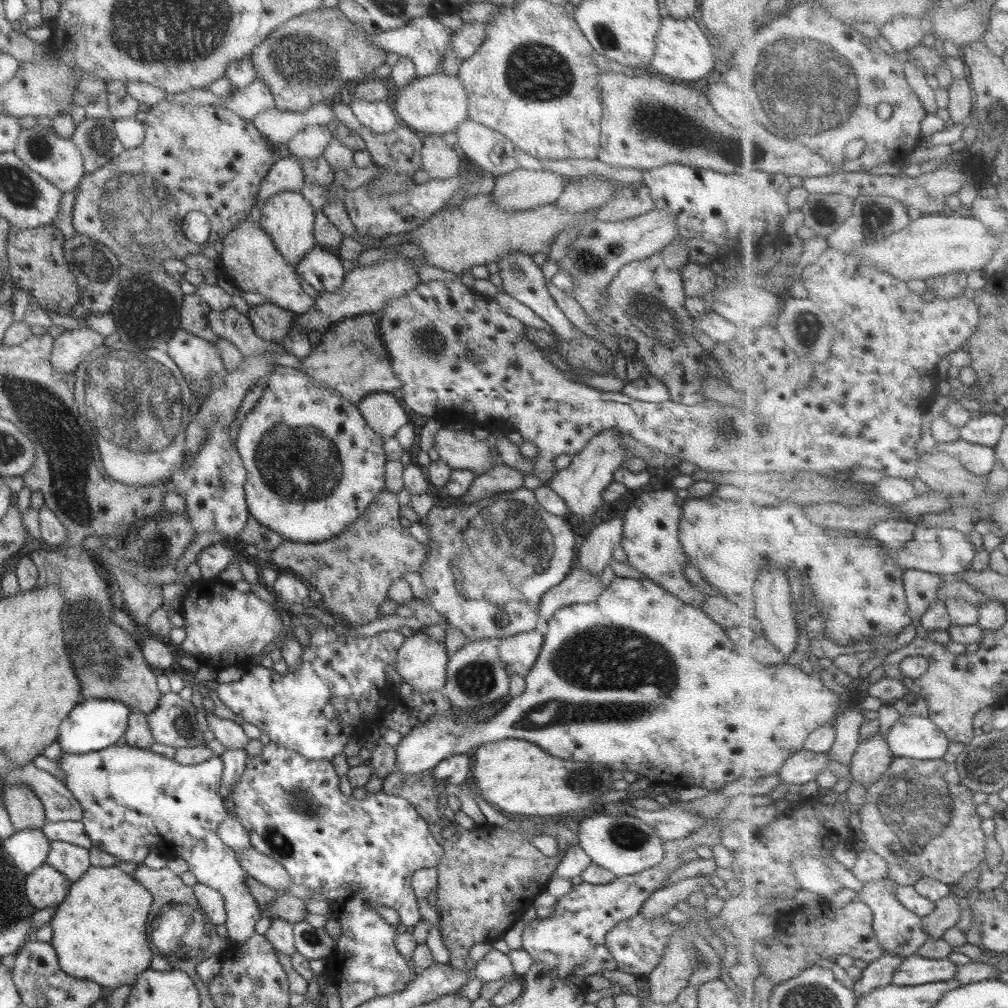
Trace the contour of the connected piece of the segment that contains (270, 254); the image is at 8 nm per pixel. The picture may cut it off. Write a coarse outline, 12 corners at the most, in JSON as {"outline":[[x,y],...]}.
{"outline":[[250,213],[220,241],[219,272],[296,315],[315,299]]}

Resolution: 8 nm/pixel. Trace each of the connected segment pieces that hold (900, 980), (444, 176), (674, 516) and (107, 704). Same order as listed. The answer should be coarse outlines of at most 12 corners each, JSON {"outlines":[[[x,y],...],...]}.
{"outlines":[[[909,956],[898,986],[951,981],[959,965],[948,958]],[[422,135],[420,169],[430,180],[460,175],[461,152],[442,136]],[[644,492],[624,511],[628,562],[682,602],[708,596],[684,576],[685,499]],[[86,697],[58,730],[68,754],[115,745],[131,710],[123,702]]]}

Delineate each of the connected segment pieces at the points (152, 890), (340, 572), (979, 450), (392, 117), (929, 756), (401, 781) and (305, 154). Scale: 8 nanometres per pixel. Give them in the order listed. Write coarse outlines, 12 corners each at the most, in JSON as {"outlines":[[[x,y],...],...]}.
{"outlines":[[[143,862],[132,879],[153,896],[149,921],[164,905],[200,909],[191,886],[167,867]],[[384,490],[336,536],[270,560],[338,623],[380,617],[425,545]],[[964,438],[937,442],[966,468],[986,478],[998,463],[995,447]],[[390,100],[350,102],[356,119],[374,133],[400,127]],[[904,716],[890,730],[897,756],[938,760],[952,740],[925,716]],[[430,772],[384,779],[382,791],[405,798],[427,822],[446,818]],[[328,125],[300,130],[286,147],[298,159],[323,156]]]}

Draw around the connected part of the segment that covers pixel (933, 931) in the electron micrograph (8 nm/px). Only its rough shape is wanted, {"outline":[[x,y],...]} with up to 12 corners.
{"outline":[[954,893],[937,902],[923,917],[932,939],[962,920],[962,906]]}

